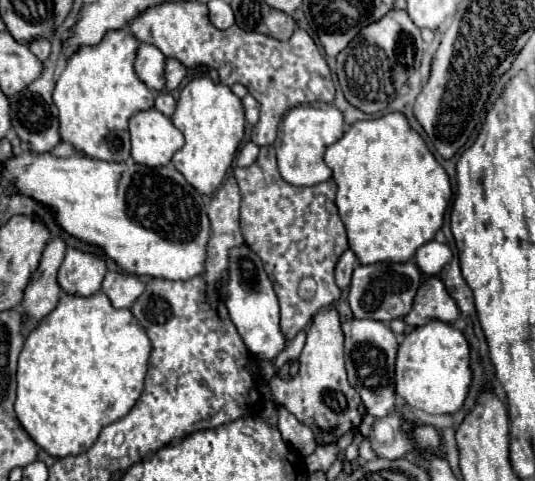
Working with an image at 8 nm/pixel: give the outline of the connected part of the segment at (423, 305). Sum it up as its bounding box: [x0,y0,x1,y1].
[403,276,459,326]

